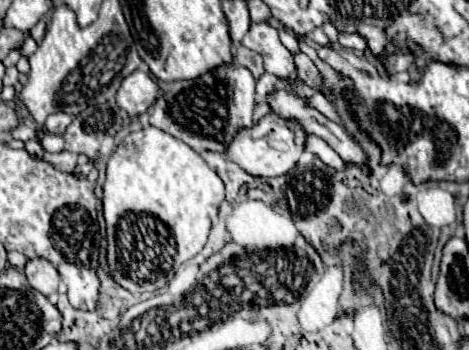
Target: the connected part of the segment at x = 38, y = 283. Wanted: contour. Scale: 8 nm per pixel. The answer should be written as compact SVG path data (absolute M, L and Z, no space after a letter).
M29 259L25 265L25 275L29 285L43 293L45 297L53 297L57 293L59 287L59 271L55 269L55 265L47 259Z

